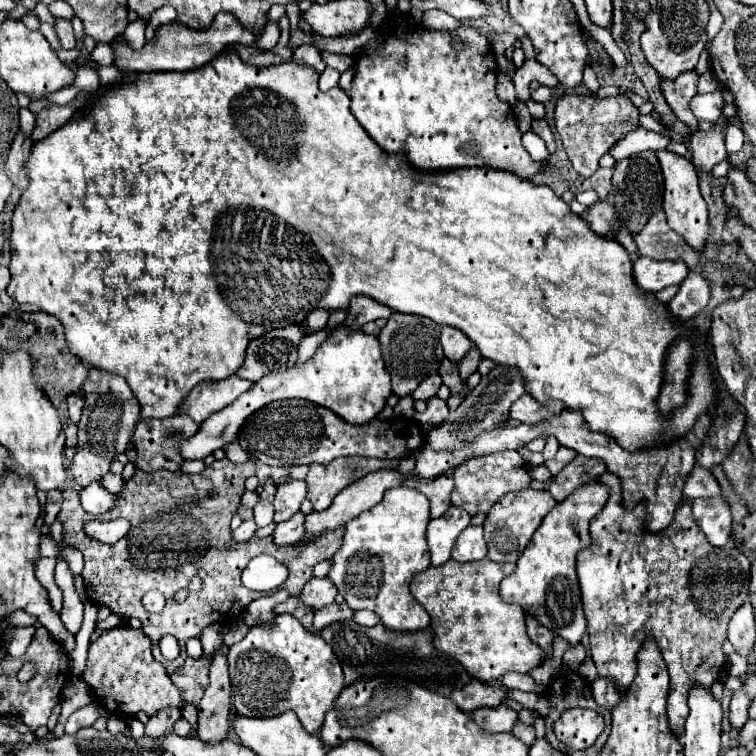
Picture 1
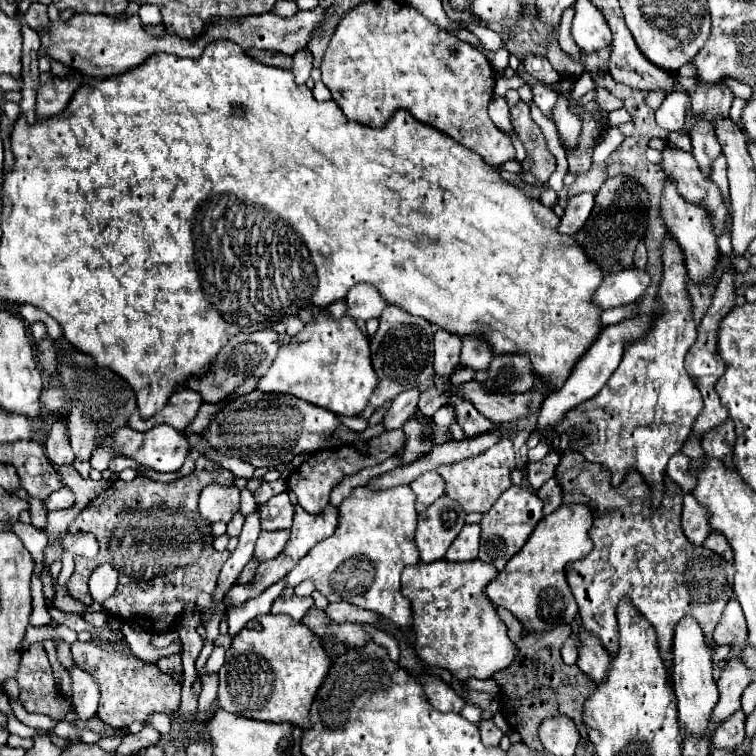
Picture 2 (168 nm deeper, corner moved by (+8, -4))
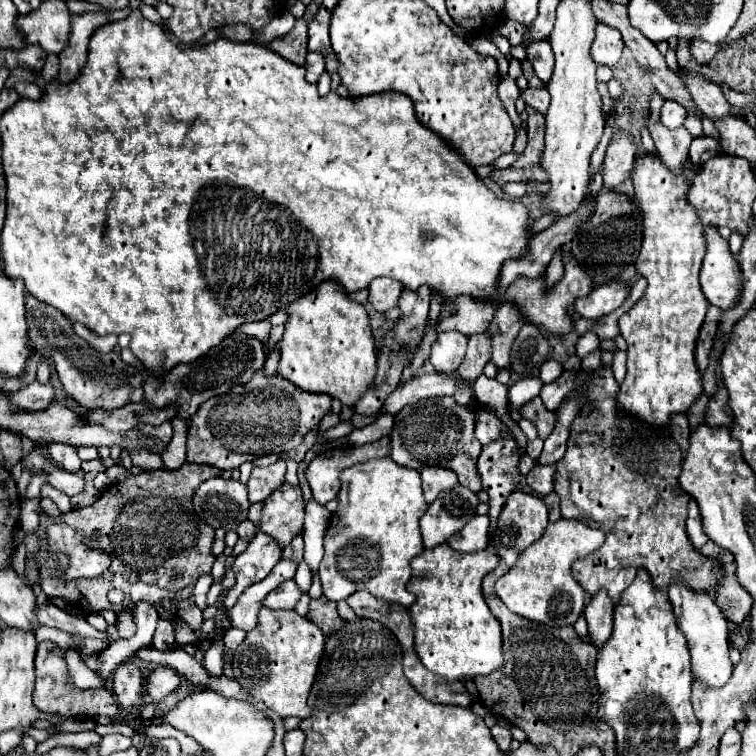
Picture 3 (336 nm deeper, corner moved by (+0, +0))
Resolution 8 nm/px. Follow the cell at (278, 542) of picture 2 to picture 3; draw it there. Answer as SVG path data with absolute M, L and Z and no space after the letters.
M259 532L251 540L247 550L241 556L237 556L237 560L233 562L237 584L229 590L229 596L225 598L227 612L235 606L241 592L251 584L261 582L279 560L281 560L281 550L277 548L277 542L273 542L273 538L269 538L267 534Z

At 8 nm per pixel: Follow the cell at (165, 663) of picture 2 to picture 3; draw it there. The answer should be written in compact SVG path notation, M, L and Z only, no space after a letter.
M159 618L157 630L153 634L153 648L167 650L167 648L173 648L173 644L175 644L175 630L173 630L171 620Z

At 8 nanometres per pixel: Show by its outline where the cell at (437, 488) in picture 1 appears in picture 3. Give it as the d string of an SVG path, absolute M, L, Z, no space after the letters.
M425 466L425 468L421 468L421 480L423 480L425 500L427 500L427 504L431 504L441 490L453 488L457 484L457 474L453 474L453 470L449 470L449 468Z

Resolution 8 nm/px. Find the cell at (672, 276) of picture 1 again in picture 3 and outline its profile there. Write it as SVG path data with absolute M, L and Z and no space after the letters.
M611 282L611 284L605 284L605 286L599 286L599 288L591 290L589 296L579 298L575 302L575 312L581 318L597 320L597 318L601 318L601 316L611 314L613 310L617 310L623 304L625 298L627 298L625 284Z

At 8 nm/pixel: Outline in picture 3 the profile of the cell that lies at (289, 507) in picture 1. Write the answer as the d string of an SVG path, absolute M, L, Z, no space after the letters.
M283 482L265 502L261 532L285 548L297 534L303 534L303 508L301 488Z

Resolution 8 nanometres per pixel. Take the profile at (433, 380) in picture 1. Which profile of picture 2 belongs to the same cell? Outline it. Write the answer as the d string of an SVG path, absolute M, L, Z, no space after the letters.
M419 388L401 392L401 394L391 402L391 408L389 408L389 412L387 412L385 420L383 420L385 428L387 428L387 430L403 428L405 422L415 414L419 396L421 396L421 390L419 390Z

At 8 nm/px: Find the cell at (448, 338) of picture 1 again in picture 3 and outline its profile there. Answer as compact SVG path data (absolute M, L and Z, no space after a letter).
M441 332L431 348L431 364L437 372L455 372L465 358L467 336L457 332Z

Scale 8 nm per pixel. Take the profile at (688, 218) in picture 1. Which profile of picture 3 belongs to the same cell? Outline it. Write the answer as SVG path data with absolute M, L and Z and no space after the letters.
M705 228L705 238L707 254L701 266L701 288L709 304L727 310L737 302L737 294L741 294L741 268L717 228Z

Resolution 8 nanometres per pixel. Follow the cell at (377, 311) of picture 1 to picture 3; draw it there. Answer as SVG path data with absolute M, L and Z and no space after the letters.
M375 278L369 284L369 302L375 310L387 312L397 306L403 286L393 278Z

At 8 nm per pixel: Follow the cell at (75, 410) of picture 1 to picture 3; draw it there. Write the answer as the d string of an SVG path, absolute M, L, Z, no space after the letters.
M33 382L23 386L19 392L9 394L9 402L17 406L17 410L45 410L55 398L55 388L51 384Z

